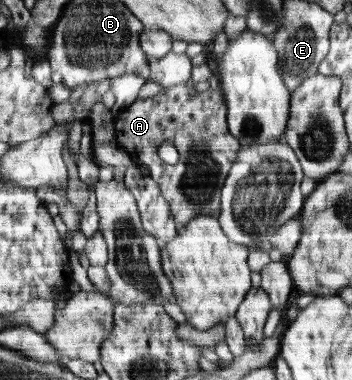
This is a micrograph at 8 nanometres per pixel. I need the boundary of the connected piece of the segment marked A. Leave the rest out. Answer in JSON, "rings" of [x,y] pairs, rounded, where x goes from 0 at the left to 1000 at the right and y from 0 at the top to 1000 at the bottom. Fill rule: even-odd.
{"rings":[[[526,221],[491,226],[449,253],[386,266],[361,287],[341,292],[330,300],[324,334],[330,347],[324,382],[355,395],[386,426],[426,450],[426,466],[446,479],[460,513],[480,534],[506,608],[526,608],[528,595],[560,568],[619,574],[628,563],[631,495],[639,489],[653,445],[676,418],[679,400],[693,387],[690,376],[653,350],[648,279],[631,237],[594,234],[588,242],[543,245]],[[463,374],[491,379],[509,397],[511,421],[497,437],[452,416],[449,389]]]}

